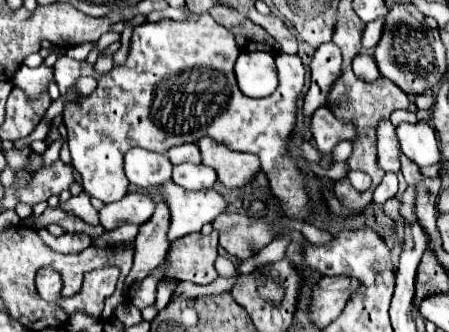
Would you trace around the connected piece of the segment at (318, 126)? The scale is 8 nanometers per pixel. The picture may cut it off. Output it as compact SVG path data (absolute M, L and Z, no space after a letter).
M319 107L309 123L317 151L323 153L325 161L333 161L333 149L342 139L352 142L356 136L355 125L351 121L339 121L327 107Z

